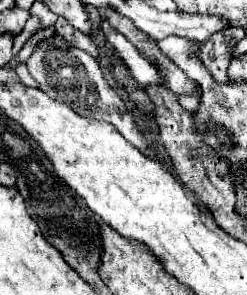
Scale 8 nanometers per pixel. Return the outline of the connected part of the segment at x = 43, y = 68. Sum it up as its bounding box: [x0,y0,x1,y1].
[26,37,148,151]

